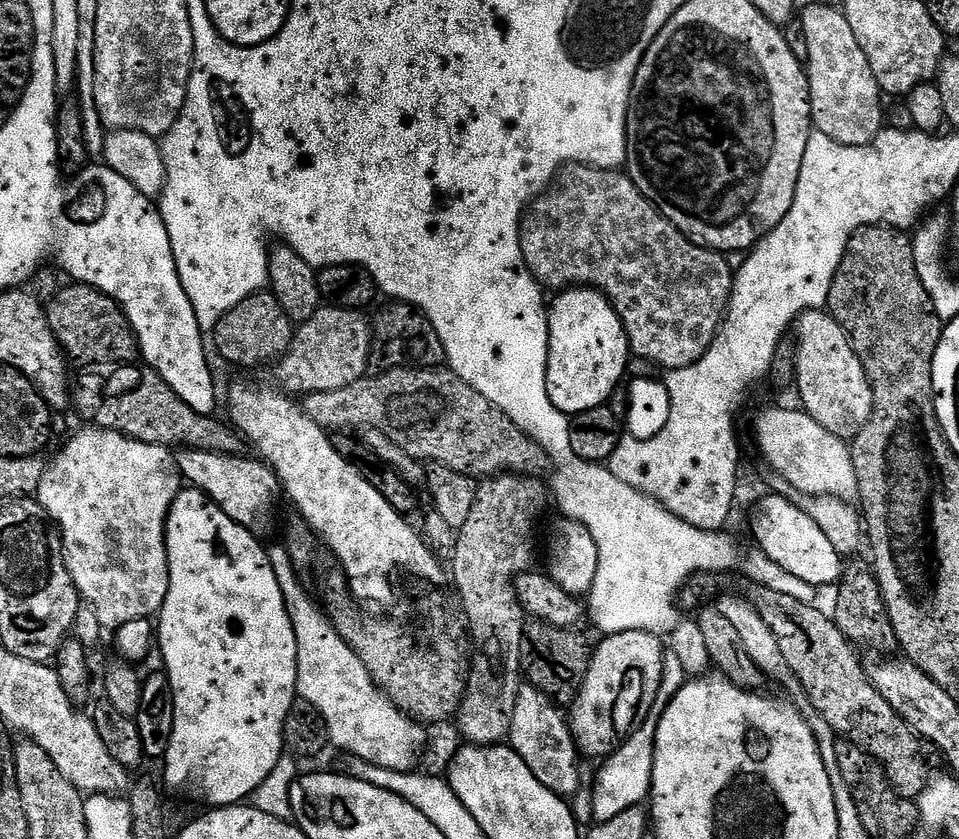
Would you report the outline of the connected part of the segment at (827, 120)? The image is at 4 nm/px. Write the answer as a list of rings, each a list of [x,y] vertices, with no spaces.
[[[828,4],[810,5],[800,24],[804,27],[804,48],[808,51],[806,71],[812,91],[812,122],[815,131],[829,135],[834,138],[834,142],[842,142],[842,146],[875,144],[886,127],[885,97],[880,91],[878,78],[874,78],[874,70],[870,68],[870,58],[866,58],[866,50],[862,50],[854,34],[854,26],[850,26],[839,7],[831,8]]]

